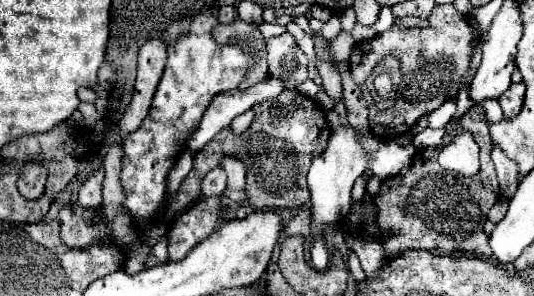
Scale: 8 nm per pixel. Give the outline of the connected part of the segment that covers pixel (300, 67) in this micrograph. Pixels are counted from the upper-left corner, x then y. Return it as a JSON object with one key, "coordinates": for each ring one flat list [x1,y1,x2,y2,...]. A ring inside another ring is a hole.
{"coordinates":[[283,33,267,41,269,75,283,79,289,87,307,79,307,57,297,47,291,33]]}

